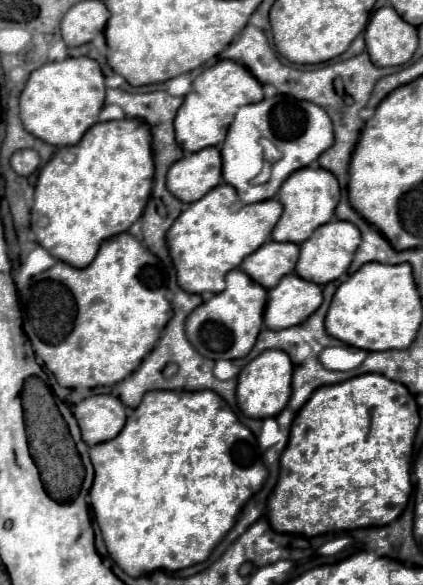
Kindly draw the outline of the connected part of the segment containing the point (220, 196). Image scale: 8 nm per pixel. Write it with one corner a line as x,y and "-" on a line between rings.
227,183
217,185
205,197
191,203
167,231
167,245
179,285
187,293
221,293
225,289
225,275
269,239
281,211
283,207
277,199
241,205
235,189

